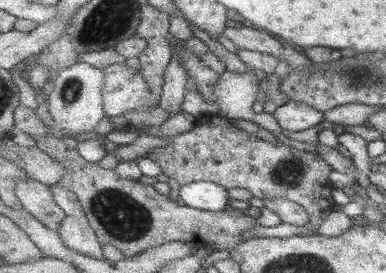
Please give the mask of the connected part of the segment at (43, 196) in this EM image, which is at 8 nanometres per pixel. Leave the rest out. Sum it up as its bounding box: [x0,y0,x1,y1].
[16,179,66,231]

